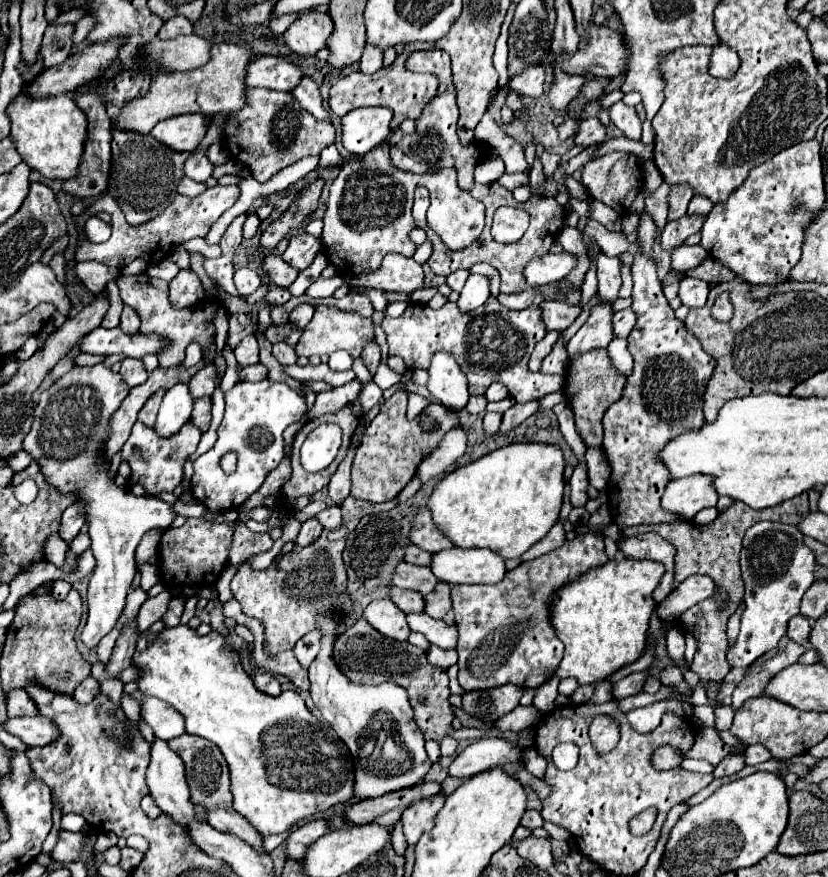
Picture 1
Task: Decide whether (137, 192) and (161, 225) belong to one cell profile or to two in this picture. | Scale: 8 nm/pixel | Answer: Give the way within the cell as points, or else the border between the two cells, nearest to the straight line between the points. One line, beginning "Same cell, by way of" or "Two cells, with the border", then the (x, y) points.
Two cells, with the border (138, 226), (144, 225), (144, 222), (149, 222), (151, 219), (156, 218), (156, 216), (163, 214), (168, 204), (170, 204)

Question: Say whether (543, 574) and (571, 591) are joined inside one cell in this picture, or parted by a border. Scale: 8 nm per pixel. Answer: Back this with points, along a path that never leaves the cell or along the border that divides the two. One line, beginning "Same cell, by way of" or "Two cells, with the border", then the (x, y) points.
Two cells, with the border (564, 645), (556, 636), (554, 628), (552, 628), (549, 605), (553, 595), (566, 582), (592, 568), (596, 568), (596, 566), (603, 566), (609, 560)

